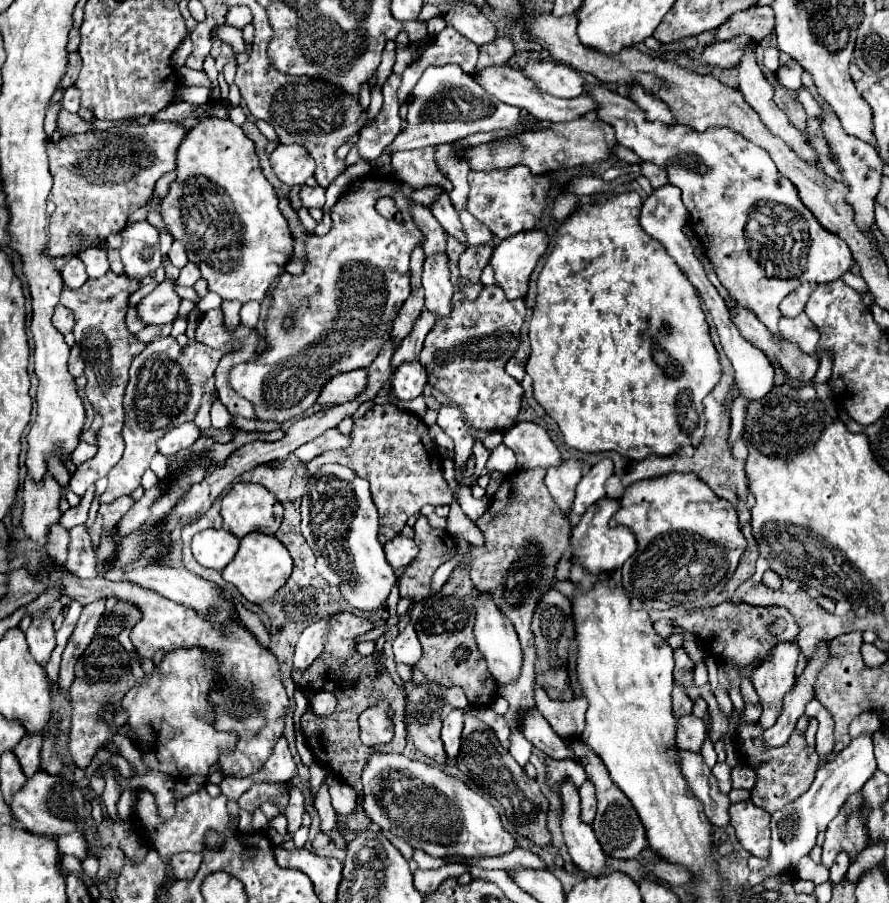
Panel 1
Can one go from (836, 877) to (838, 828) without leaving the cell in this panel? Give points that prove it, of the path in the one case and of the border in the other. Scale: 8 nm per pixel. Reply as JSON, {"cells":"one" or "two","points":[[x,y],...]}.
{"cells":"two","points":[[830,868],[833,866],[833,863],[835,862],[837,855],[841,851],[846,851],[852,858]]}

